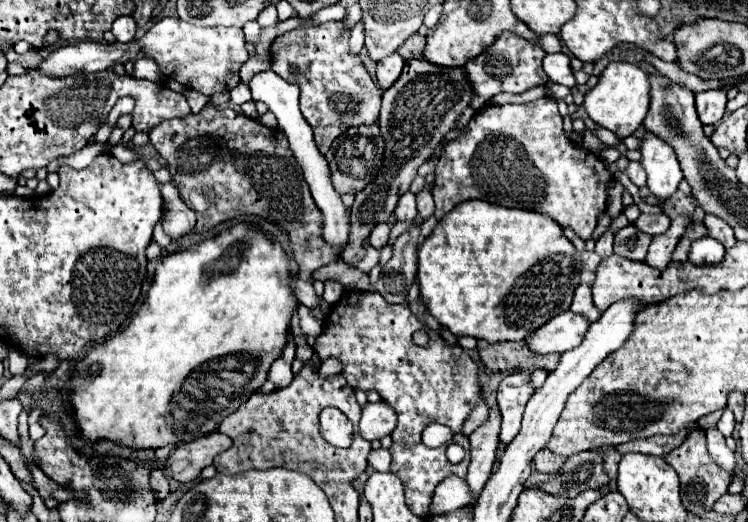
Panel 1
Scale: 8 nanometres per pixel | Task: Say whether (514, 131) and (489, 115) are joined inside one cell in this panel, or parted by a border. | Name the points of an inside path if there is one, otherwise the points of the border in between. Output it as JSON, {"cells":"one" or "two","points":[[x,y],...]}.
{"cells":"one","points":[[502,124]]}

